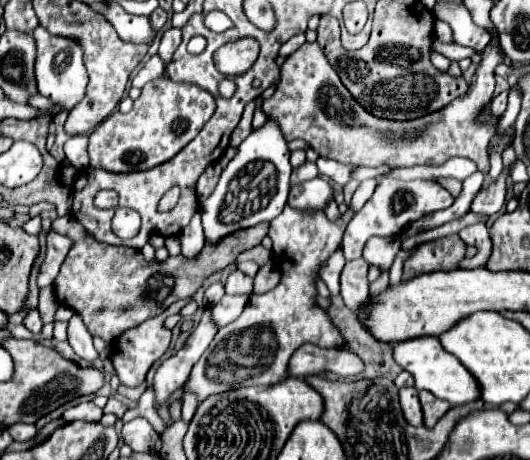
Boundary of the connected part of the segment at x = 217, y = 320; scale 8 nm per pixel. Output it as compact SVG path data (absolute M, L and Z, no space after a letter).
M224 295L220 299L220 303L210 307L210 317L214 321L216 327L224 327L230 321L234 321L236 317L240 317L244 305L248 303L248 297L242 295Z

